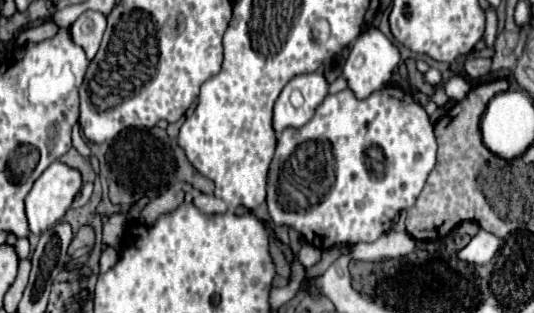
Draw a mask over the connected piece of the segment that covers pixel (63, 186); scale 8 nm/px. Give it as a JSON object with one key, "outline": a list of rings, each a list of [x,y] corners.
{"outline":[[[54,161],[32,185],[30,193],[26,195],[24,199],[24,211],[26,211],[26,219],[28,219],[28,227],[34,235],[40,235],[42,231],[54,227],[68,211],[72,199],[78,195],[82,187],[82,179],[80,179],[80,173],[76,169],[70,169],[66,167],[64,163],[60,161]]]}

